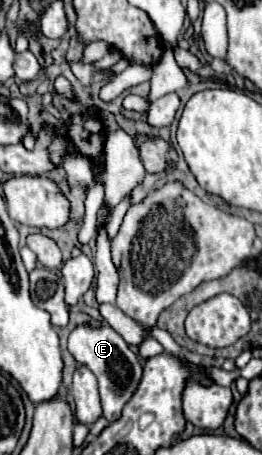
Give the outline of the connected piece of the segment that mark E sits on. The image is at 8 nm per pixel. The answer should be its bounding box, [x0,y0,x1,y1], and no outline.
[68,324,142,422]

